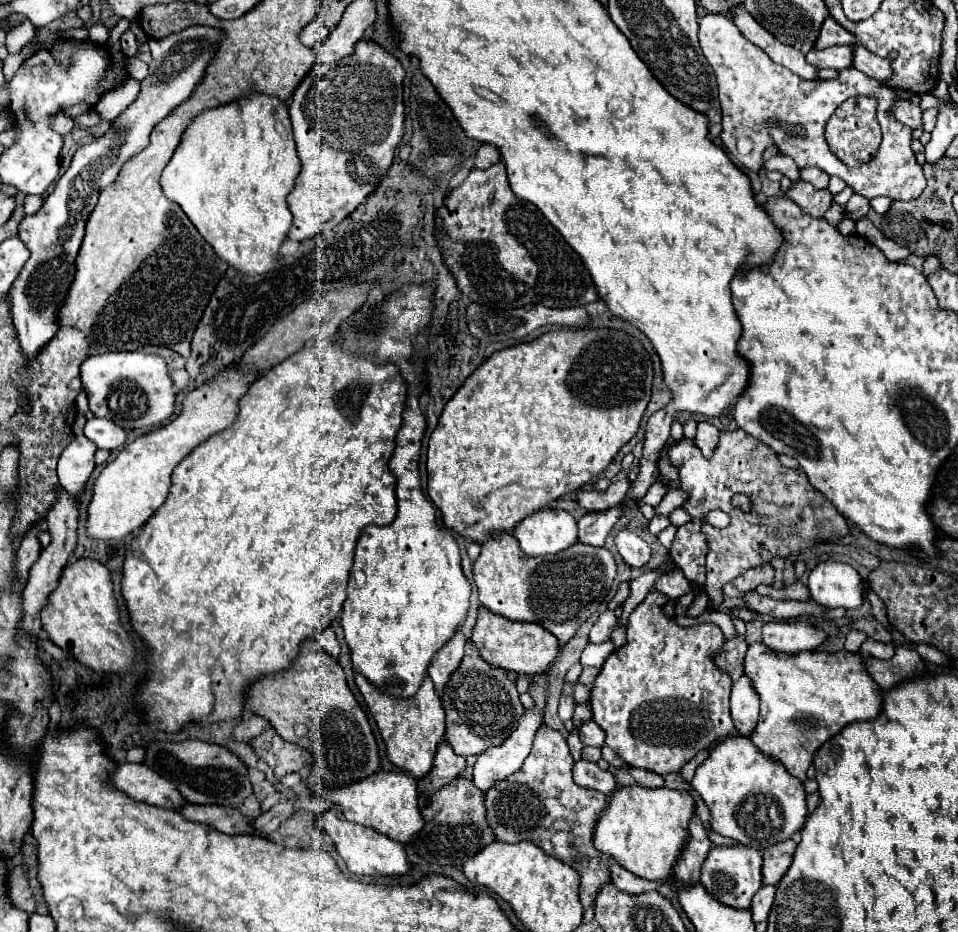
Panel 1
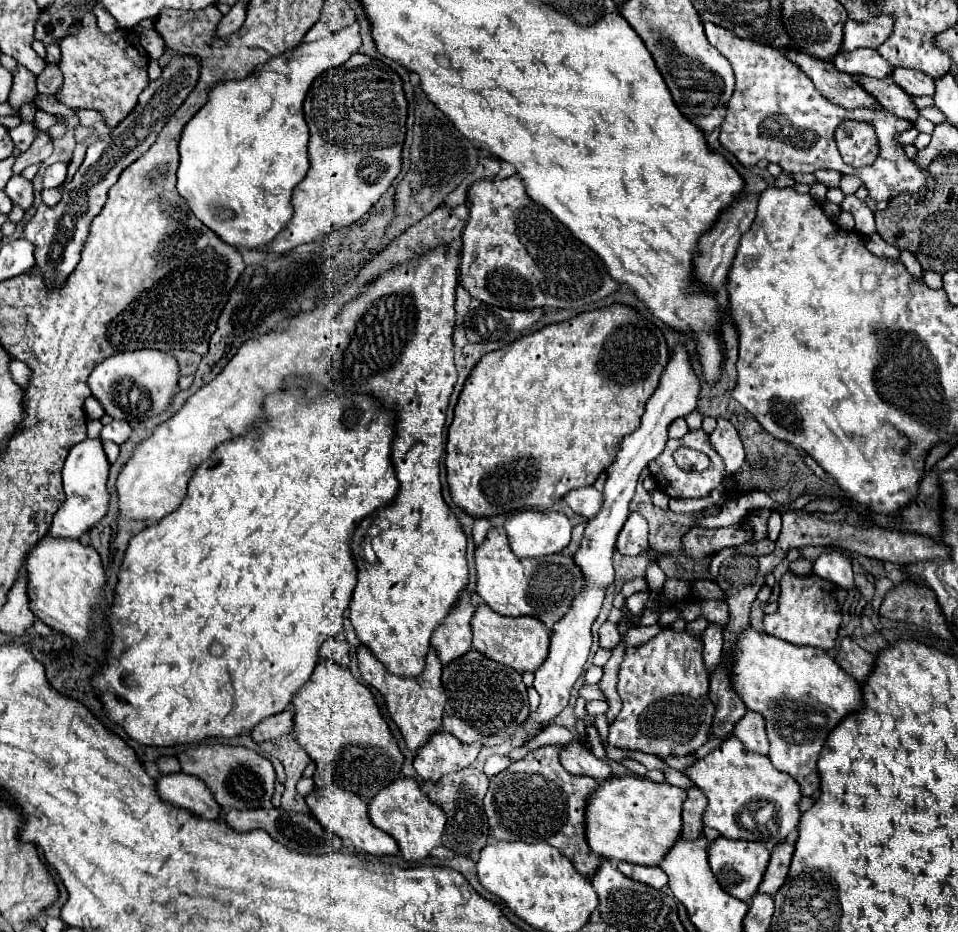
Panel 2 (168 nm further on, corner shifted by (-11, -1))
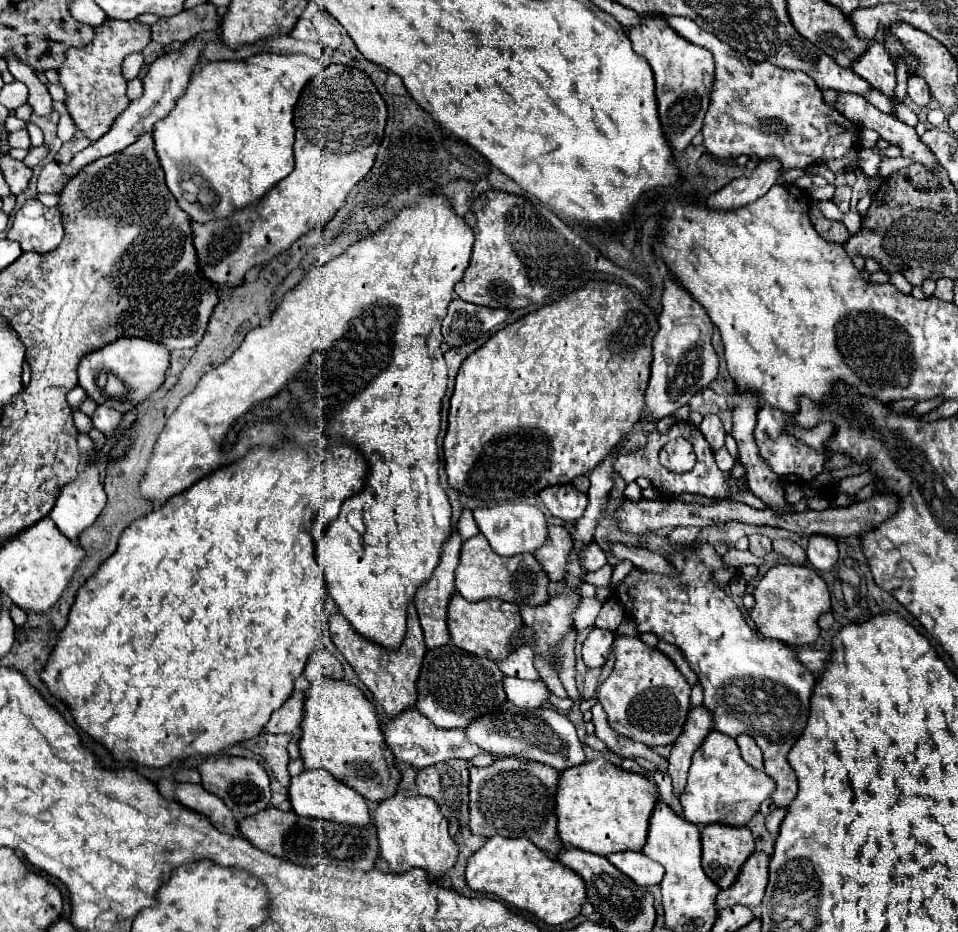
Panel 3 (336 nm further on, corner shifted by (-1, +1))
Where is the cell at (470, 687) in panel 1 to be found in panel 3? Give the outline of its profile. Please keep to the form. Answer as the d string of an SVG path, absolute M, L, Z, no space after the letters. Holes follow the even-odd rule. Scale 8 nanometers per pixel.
M455 644L427 650L417 680L417 710L425 714L437 728L467 728L481 714L507 700L503 678L503 672L493 660L477 658Z

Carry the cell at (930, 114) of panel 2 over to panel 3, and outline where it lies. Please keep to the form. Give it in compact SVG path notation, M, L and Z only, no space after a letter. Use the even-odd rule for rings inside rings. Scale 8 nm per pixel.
M869 90L869 92L865 92L865 98L877 108L877 110L881 110L881 112L893 112L893 104L891 104L891 100L887 98L887 96L883 96L879 90Z

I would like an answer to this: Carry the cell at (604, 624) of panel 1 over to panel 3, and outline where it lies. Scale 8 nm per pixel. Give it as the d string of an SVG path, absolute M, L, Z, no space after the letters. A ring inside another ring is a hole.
M593 628L591 634L587 636L587 640L583 642L583 660L585 660L585 664L589 668L603 668L607 658L609 658L609 650L611 650L613 640L615 640L613 632Z

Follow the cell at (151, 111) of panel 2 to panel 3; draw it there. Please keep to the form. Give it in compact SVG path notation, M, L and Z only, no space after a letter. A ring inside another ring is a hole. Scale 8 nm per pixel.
M31 198L17 212L7 238L19 242L23 250L55 250L63 240L61 212L57 208L45 208L37 198Z

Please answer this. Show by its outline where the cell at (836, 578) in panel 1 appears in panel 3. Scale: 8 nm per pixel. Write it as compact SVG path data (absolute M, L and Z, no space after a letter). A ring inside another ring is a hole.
M813 534L813 536L809 536L807 556L809 556L809 562L817 570L829 570L829 568L833 568L837 564L837 558L839 558L837 542L833 538L829 538L829 536Z

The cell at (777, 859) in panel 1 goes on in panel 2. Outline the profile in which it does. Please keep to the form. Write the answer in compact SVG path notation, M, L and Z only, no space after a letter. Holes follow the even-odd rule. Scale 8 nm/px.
M785 840L785 842L781 842L773 848L773 854L771 854L767 872L763 876L763 882L759 886L759 892L767 892L767 894L773 896L783 886L783 882L787 878L789 864L791 864L791 858L793 858L793 852L795 852L793 846L795 846L795 842Z

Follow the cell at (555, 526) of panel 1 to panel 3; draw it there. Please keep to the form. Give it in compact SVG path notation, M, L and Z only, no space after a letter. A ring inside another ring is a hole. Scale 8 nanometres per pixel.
M497 504L489 508L475 508L473 520L479 532L487 538L493 552L499 556L513 556L521 552L535 552L539 546L545 544L547 530L545 530L545 516L539 508L529 504Z

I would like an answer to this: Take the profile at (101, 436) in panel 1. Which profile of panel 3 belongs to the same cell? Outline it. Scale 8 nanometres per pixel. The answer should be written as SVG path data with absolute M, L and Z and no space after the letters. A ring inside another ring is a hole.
M99 404L95 414L91 416L91 420L93 420L93 426L97 430L107 434L107 432L113 432L117 428L117 424L121 422L121 414L117 410L113 410L113 408L105 408L103 404Z

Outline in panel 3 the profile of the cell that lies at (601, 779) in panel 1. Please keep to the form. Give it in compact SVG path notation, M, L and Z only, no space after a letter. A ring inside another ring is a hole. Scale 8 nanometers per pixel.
M513 702L501 704L501 708L495 708L493 712L487 712L481 716L481 720L473 720L469 728L463 730L467 740L489 752L493 758L525 758L535 760L547 766L553 766L555 770L567 770L575 764L585 762L583 744L577 738L575 726L569 722L567 716L555 712L553 708L539 706L539 708L519 708Z

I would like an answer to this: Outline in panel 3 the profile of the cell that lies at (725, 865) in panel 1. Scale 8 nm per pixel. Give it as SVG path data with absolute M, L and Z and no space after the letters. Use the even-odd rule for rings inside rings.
M707 824L701 830L701 844L703 844L703 870L723 890L737 880L743 862L755 850L755 840L749 828L729 828L727 824Z

